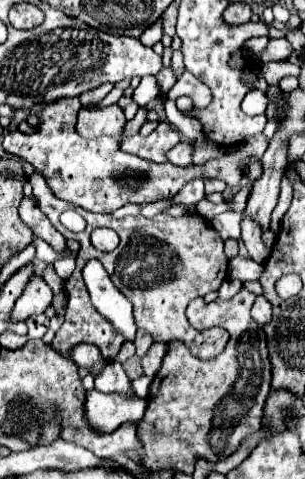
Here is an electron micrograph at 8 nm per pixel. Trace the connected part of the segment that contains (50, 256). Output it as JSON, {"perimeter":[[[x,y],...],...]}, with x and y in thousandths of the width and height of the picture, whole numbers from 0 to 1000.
{"perimeter":[[[111,495],[111,503],[105,503],[105,511],[118,516],[118,541],[131,541],[131,545],[144,545],[144,549],[177,549],[203,528],[184,528],[157,507],[144,507],[138,499],[125,499],[125,495]]]}

